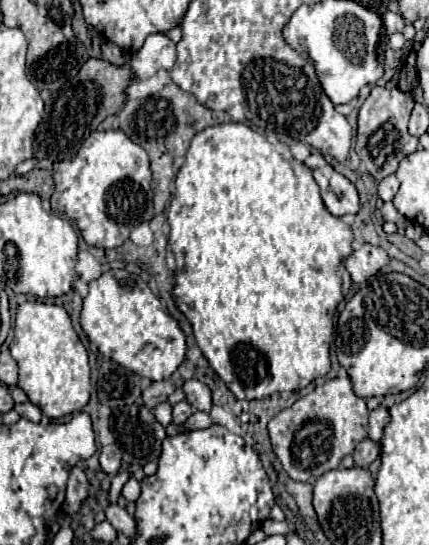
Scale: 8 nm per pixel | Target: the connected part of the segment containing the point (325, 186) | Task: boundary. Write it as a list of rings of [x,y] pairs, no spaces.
[[[313,153],[305,165],[311,169],[319,189],[321,189],[321,197],[325,207],[329,209],[331,215],[335,217],[343,217],[347,213],[357,215],[361,209],[359,203],[359,193],[355,189],[355,185],[341,173],[337,173],[321,153]]]

